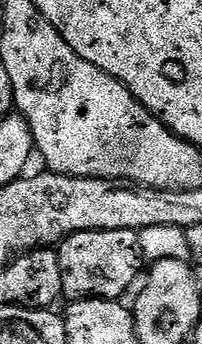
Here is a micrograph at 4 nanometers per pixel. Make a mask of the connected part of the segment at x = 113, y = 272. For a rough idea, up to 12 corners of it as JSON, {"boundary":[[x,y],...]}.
{"boundary":[[140,232],[58,245],[64,296],[120,300],[146,264]]}

